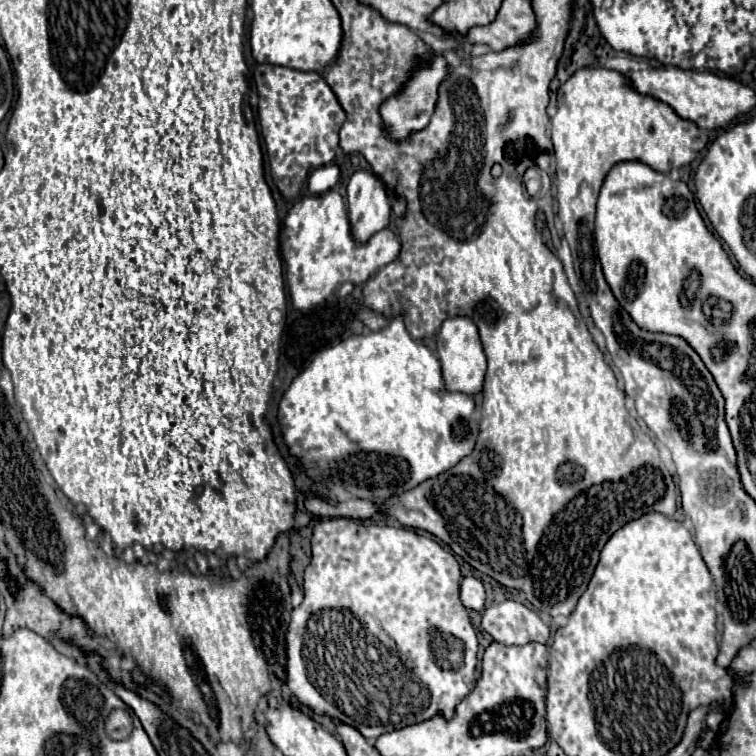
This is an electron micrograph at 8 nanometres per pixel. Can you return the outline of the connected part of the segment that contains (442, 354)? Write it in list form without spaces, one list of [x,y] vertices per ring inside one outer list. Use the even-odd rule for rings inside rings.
[[[452,317],[446,319],[438,333],[438,357],[442,363],[442,379],[448,391],[462,391],[474,395],[482,391],[484,373],[486,373],[486,355],[478,337],[478,329],[470,317]]]

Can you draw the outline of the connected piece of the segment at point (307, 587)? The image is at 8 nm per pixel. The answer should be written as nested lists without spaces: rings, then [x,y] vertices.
[[[332,517],[320,519],[314,525],[312,535],[312,559],[310,565],[304,569],[304,601],[300,607],[292,611],[292,623],[286,631],[286,647],[288,647],[288,687],[292,695],[308,707],[316,715],[326,715],[340,723],[346,723],[358,729],[370,743],[384,733],[404,729],[408,725],[416,725],[420,721],[428,721],[432,717],[452,717],[456,705],[472,693],[476,687],[476,673],[478,673],[478,639],[476,631],[470,623],[470,615],[460,601],[460,565],[452,553],[444,551],[432,537],[420,535],[414,529],[404,527],[388,527],[388,525],[362,525],[346,517]]]

